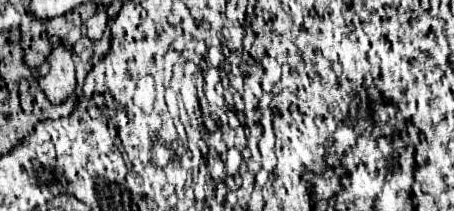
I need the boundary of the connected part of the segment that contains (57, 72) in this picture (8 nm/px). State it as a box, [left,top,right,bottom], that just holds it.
[37,43,75,103]

